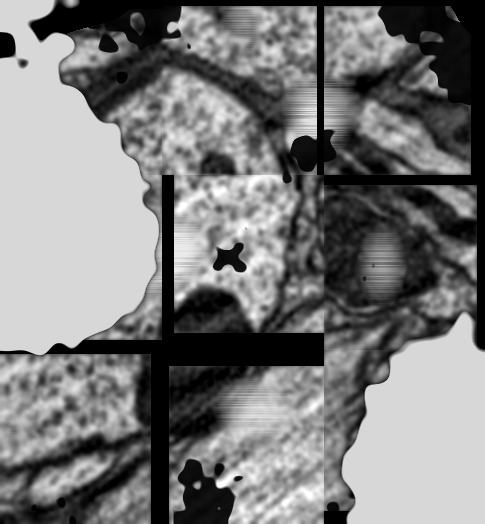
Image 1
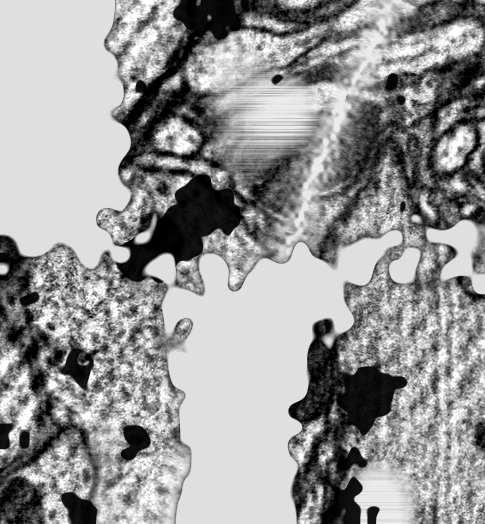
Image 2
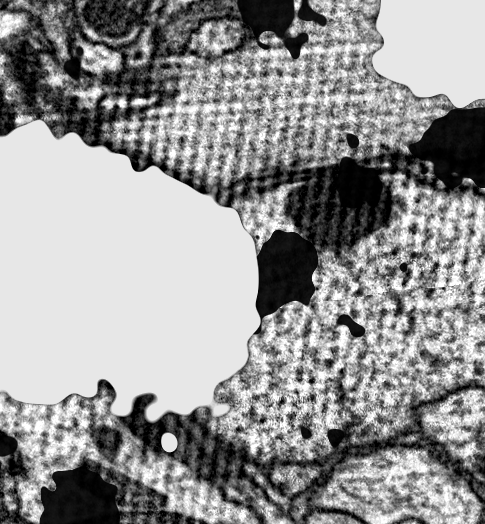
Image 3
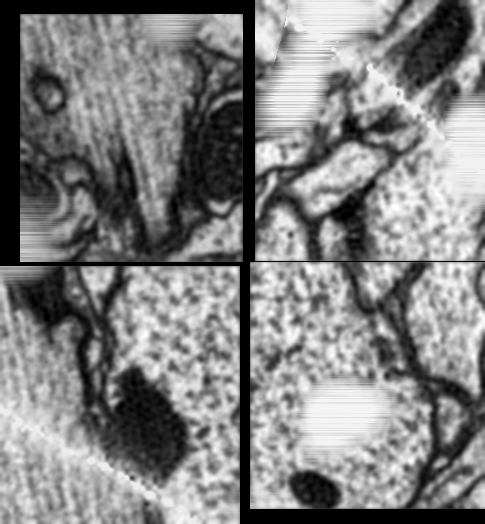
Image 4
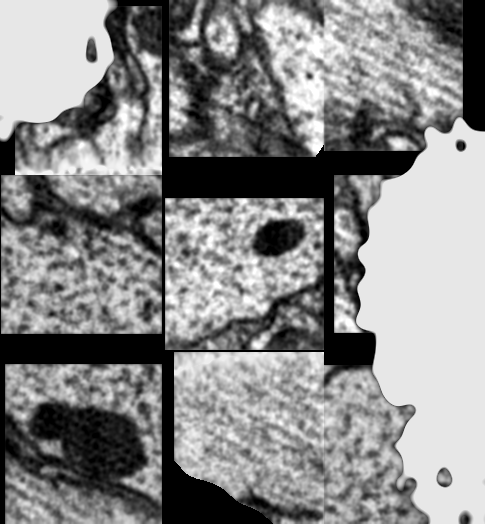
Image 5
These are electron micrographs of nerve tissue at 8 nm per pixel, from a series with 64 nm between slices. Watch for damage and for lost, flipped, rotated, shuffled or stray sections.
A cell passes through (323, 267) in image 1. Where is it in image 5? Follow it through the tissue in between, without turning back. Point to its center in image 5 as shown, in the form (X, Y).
(247, 330)

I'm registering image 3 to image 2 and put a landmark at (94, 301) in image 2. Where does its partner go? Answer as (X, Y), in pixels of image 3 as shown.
(295, 400)

